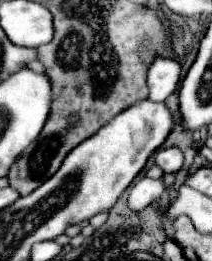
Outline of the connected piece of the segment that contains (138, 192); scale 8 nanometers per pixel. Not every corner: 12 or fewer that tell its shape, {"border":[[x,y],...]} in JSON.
{"border":[[141,177],[129,193],[129,209],[143,211],[161,199],[161,179]]}

